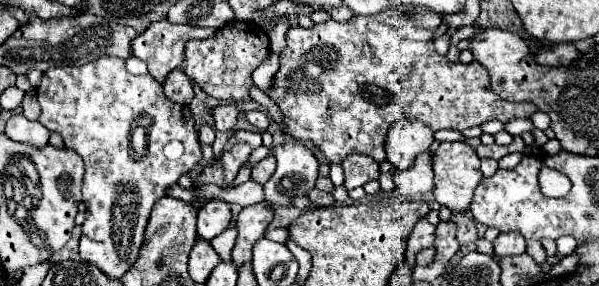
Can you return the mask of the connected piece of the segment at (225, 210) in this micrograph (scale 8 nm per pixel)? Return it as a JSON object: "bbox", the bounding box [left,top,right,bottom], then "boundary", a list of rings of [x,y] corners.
{"bbox":[198,200,230,240],"boundary":[[[210,200],[198,212],[198,236],[204,240],[212,240],[230,226],[230,220],[230,206],[222,200]]]}

